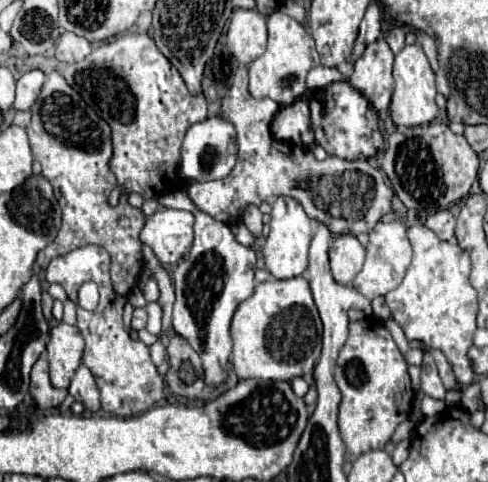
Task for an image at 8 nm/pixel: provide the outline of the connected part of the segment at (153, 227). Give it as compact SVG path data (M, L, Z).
M174 208L158 210L146 220L140 240L154 250L162 264L176 264L192 246L192 224L192 212Z

